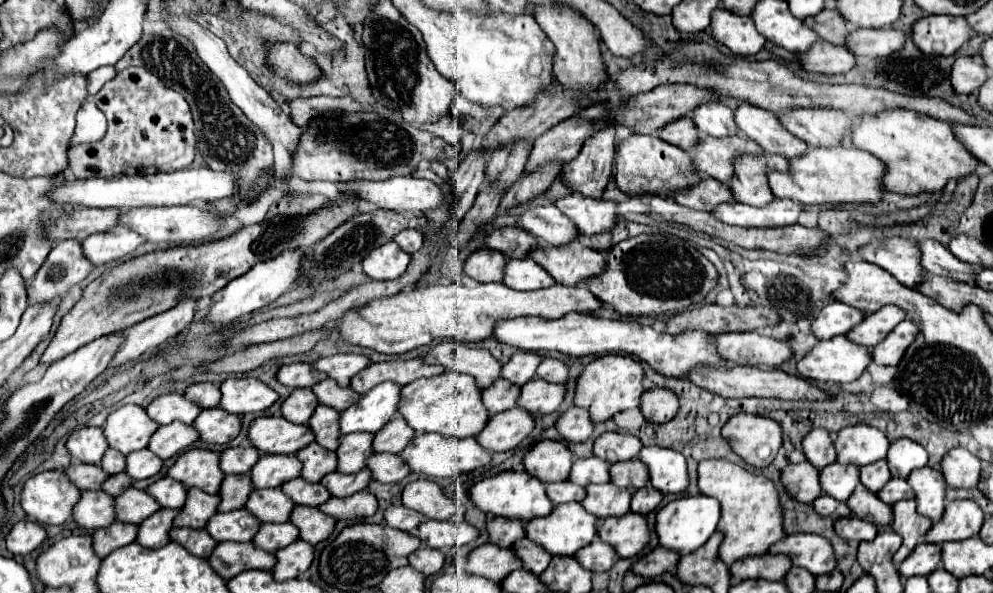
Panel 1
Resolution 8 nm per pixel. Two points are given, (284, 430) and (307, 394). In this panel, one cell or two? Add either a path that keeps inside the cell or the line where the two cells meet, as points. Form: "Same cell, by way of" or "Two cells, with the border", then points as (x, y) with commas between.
Two cells, with the border (281, 415), (284, 416), (288, 421), (291, 421), (292, 423), (308, 424)

